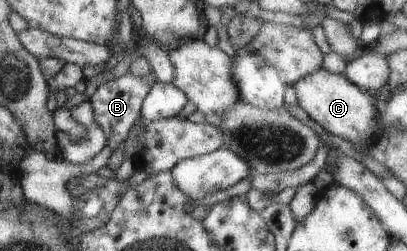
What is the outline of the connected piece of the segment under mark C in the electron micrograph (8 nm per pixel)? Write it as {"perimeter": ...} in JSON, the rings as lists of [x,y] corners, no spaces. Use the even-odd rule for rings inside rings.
{"perimeter":[[[322,67],[300,77],[292,84],[298,106],[325,131],[349,141],[357,151],[374,156],[382,149],[378,139],[376,99],[367,90],[351,83],[344,75],[332,74]]]}

